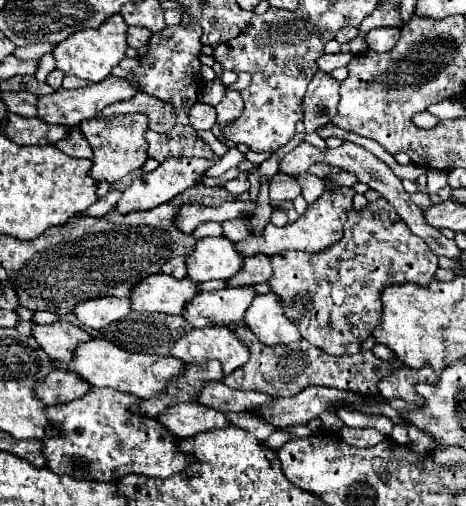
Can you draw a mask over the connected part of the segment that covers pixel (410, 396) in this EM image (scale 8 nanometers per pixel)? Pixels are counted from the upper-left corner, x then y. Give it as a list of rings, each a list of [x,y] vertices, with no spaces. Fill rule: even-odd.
[[[404,366],[401,370],[397,370],[397,372],[393,372],[393,374],[381,380],[377,387],[385,400],[401,399],[405,402],[413,402],[417,406],[423,406],[425,400],[421,396],[417,396],[415,386],[419,382],[431,384],[431,380],[427,380],[427,378],[433,378],[433,376],[435,376],[435,372],[429,366],[425,366],[421,370]],[[416,375],[419,376],[419,380],[417,380]]]

